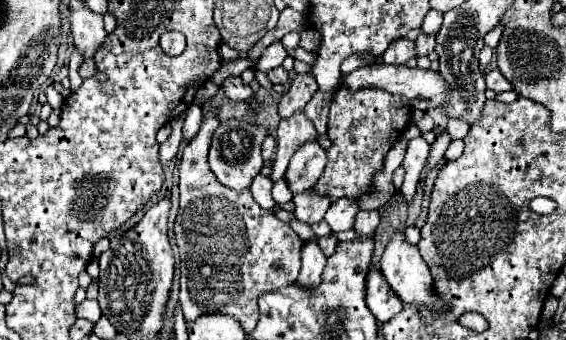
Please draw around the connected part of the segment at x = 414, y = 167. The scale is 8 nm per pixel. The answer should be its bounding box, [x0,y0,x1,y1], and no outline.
[400,136,430,202]

